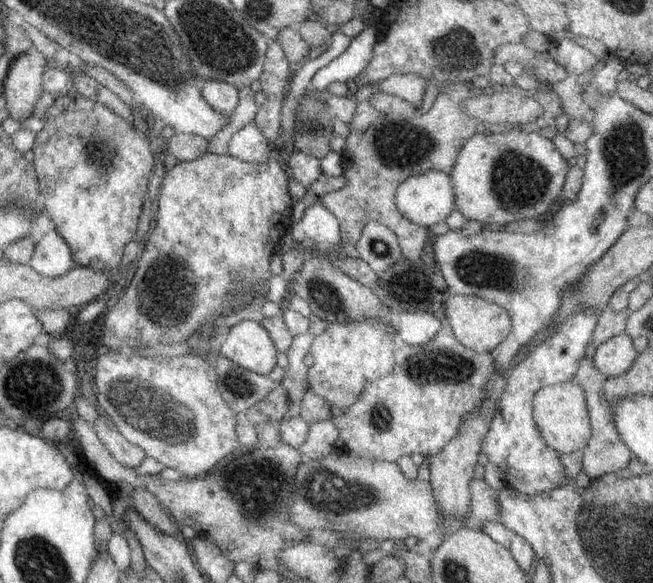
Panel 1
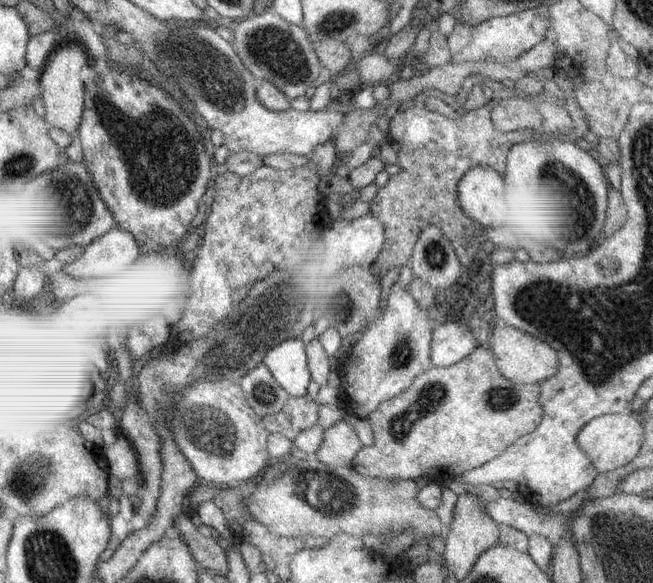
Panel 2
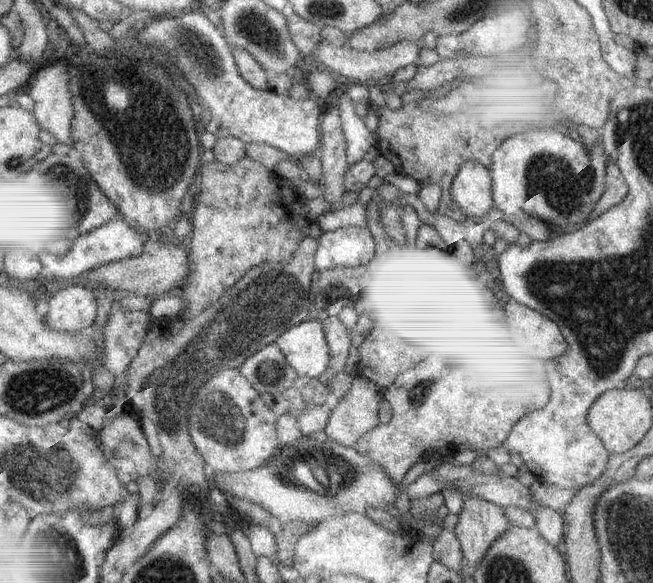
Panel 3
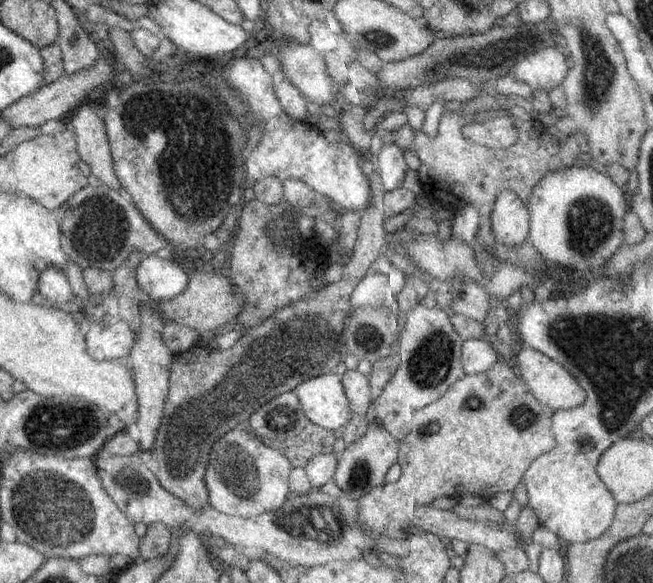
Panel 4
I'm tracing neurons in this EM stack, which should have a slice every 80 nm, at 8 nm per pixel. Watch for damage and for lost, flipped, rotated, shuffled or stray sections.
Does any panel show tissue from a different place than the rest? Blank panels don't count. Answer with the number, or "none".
none

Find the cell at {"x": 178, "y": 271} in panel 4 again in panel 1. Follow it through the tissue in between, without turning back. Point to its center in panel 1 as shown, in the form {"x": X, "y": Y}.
{"x": 53, "y": 257}

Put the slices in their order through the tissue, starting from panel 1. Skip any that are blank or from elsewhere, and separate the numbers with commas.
1, 2, 3, 4

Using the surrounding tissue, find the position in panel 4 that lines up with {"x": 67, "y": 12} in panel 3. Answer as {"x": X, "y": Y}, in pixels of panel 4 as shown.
{"x": 114, "y": 44}

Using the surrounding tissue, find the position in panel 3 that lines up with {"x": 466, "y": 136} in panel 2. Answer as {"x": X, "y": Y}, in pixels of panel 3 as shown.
{"x": 454, "y": 140}

